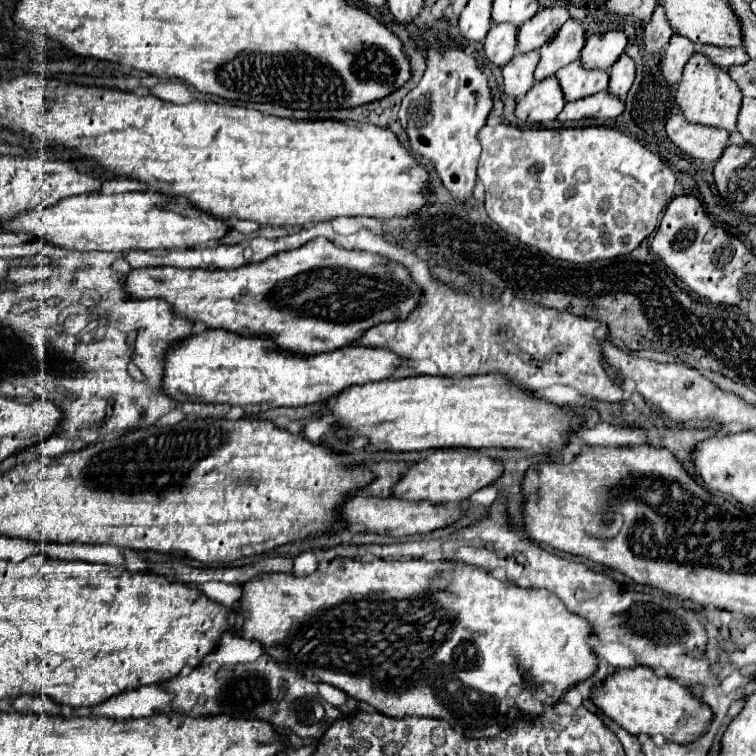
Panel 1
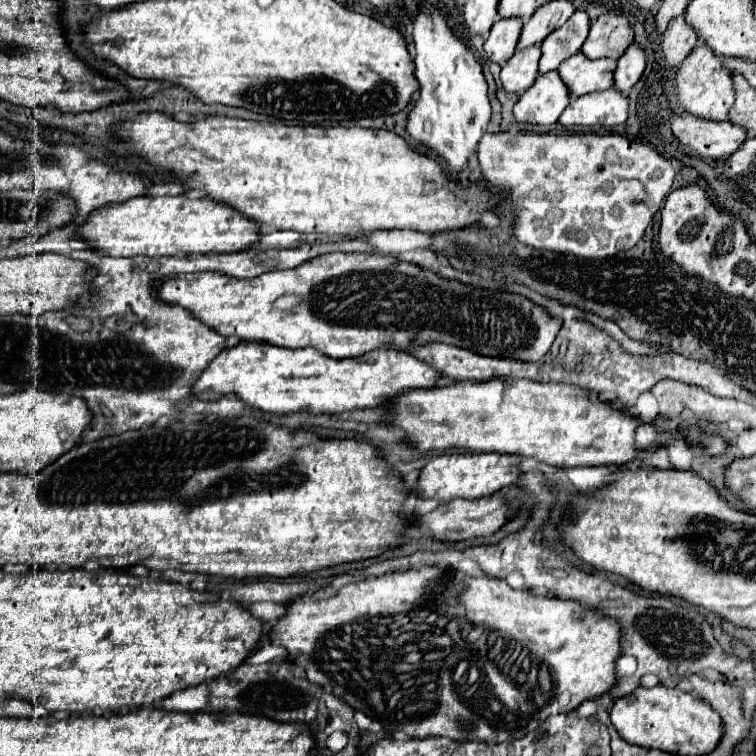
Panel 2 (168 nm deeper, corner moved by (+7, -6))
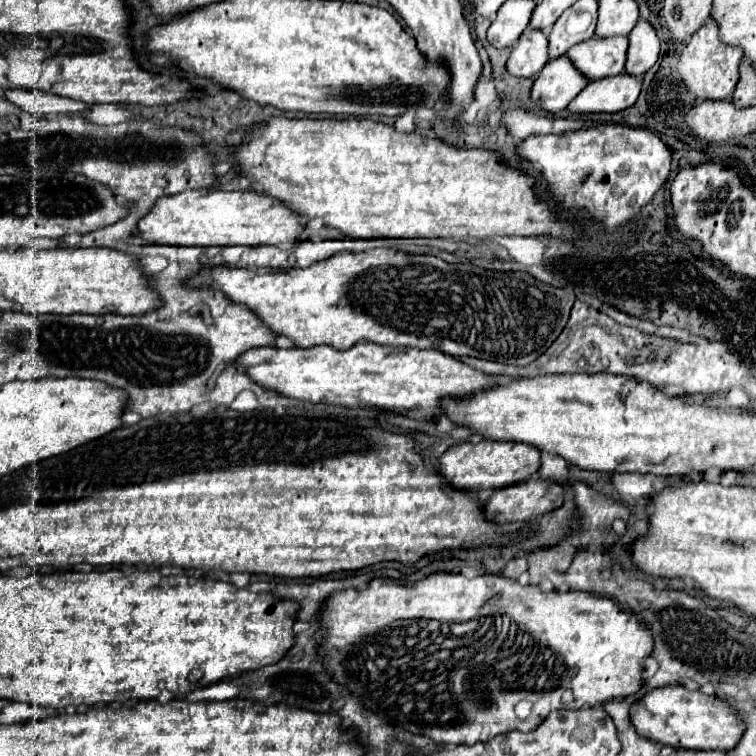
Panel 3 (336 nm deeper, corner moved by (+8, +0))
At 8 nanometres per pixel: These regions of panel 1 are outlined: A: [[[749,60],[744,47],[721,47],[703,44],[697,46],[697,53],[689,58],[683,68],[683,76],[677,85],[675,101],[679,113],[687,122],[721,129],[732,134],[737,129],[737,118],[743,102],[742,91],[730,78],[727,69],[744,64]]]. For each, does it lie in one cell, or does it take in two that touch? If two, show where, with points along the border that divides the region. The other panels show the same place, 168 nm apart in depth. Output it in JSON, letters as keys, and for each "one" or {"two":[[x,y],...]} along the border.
{"A":{"two":[[697,53],[705,55],[717,67],[726,69]]}}

